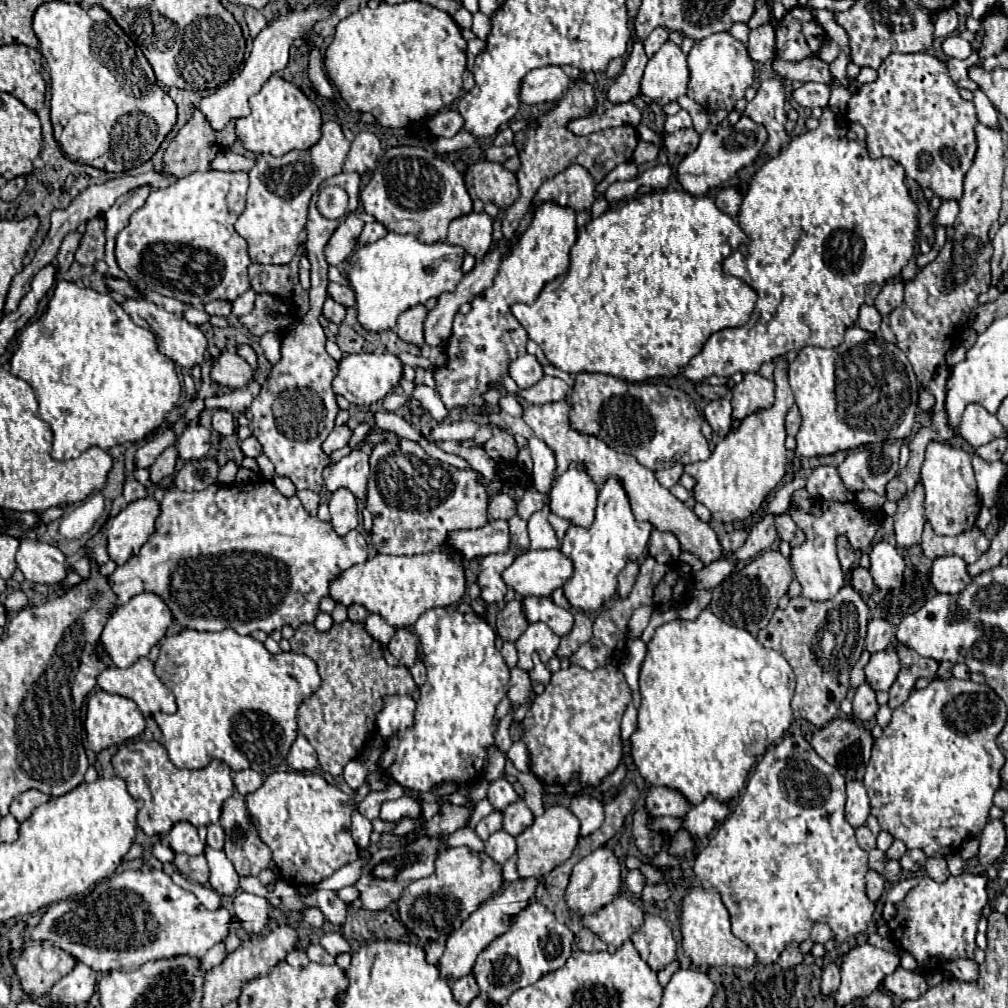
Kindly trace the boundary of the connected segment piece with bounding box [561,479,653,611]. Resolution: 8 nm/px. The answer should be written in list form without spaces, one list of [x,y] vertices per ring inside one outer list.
[[[609,479],[599,489],[595,521],[589,529],[571,525],[561,541],[561,553],[573,561],[573,575],[565,583],[563,593],[573,609],[599,611],[617,593],[617,575],[629,563],[639,559],[649,541],[649,523],[639,523],[629,507],[629,499],[617,479]]]

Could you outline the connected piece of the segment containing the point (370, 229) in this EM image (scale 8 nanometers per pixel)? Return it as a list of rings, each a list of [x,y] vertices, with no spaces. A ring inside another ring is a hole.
[[[373,221],[373,223],[365,223],[361,235],[359,235],[359,245],[369,245],[369,243],[375,243],[377,239],[385,237],[387,235],[387,229],[379,223],[379,221]]]

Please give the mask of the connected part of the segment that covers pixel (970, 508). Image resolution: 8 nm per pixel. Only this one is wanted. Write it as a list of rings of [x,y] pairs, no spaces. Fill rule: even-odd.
[[[929,443],[921,467],[921,483],[925,489],[925,515],[935,535],[959,535],[967,527],[975,525],[981,503],[967,451],[951,447],[949,443]]]

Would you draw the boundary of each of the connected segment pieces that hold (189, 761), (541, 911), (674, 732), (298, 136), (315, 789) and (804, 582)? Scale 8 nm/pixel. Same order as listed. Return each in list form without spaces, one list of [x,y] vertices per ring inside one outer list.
[[[185,629],[165,637],[159,659],[155,661],[155,673],[177,699],[177,713],[153,715],[163,731],[163,743],[175,767],[203,769],[213,759],[219,759],[227,763],[231,771],[253,769],[261,775],[269,775],[285,763],[293,739],[297,737],[297,709],[301,701],[313,695],[321,685],[317,665],[313,665],[309,657],[297,653],[271,655],[263,643],[249,635],[237,635],[233,629],[223,629],[219,633]]]
[[[533,899],[533,903],[527,903],[521,909],[521,915],[513,919],[509,931],[499,935],[493,943],[489,943],[485,951],[481,951],[473,965],[473,975],[481,993],[489,1001],[493,1001],[495,1005],[505,1005],[513,991],[527,987],[539,977],[563,967],[565,961],[571,957],[573,947],[575,937],[571,935],[571,931],[563,923],[559,923],[553,913],[549,913],[541,903]]]
[[[701,611],[701,615],[695,621],[671,621],[665,623],[661,627],[657,627],[651,643],[647,645],[647,655],[641,667],[641,675],[639,675],[639,687],[641,687],[641,707],[639,707],[639,729],[637,733],[631,737],[633,743],[633,761],[641,773],[641,777],[649,783],[649,785],[661,785],[661,787],[669,787],[669,789],[677,789],[687,801],[689,805],[697,805],[701,803],[707,795],[713,795],[719,803],[729,803],[731,799],[735,799],[739,795],[739,791],[743,789],[749,769],[757,763],[757,759],[765,753],[767,745],[781,739],[783,733],[789,729],[791,721],[793,721],[793,711],[791,711],[791,697],[795,691],[795,675],[793,669],[789,667],[789,663],[785,661],[785,657],[773,649],[765,649],[751,633],[747,633],[745,629],[739,629],[735,625],[727,625],[721,619],[717,619],[711,611]]]
[[[273,75],[257,95],[249,99],[251,113],[237,119],[237,137],[247,151],[285,155],[293,149],[309,149],[321,139],[321,111],[299,87]]]
[[[297,771],[273,773],[245,801],[259,837],[273,851],[273,859],[285,881],[297,887],[317,883],[357,859],[357,845],[349,835],[355,805],[349,795],[329,785],[321,775]]]
[[[825,501],[825,511],[821,517],[813,517],[811,513],[803,513],[799,509],[791,509],[791,519],[805,531],[807,541],[801,547],[795,547],[791,553],[791,567],[795,571],[795,579],[801,583],[801,595],[805,599],[813,601],[829,601],[833,595],[845,585],[845,577],[841,573],[841,565],[837,559],[837,549],[835,549],[835,539],[837,533],[847,533],[849,543],[861,551],[869,547],[873,535],[881,527],[881,521],[867,521],[861,509],[857,509],[851,503],[831,503]]]

